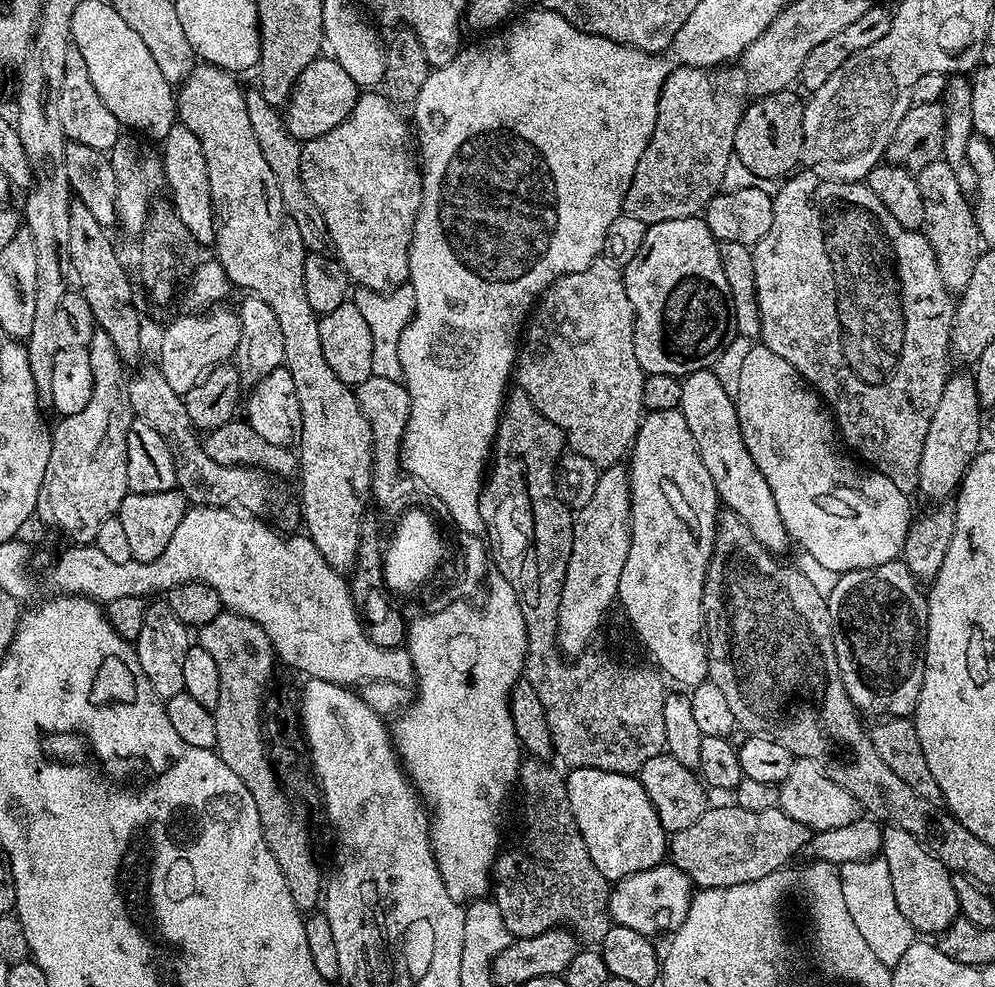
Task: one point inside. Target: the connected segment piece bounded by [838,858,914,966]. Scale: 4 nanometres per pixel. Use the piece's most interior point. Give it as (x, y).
(870, 902)

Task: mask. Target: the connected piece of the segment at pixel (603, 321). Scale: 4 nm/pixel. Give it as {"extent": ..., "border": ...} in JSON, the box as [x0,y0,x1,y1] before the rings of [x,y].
{"extent":[518,258,646,466],"border":[[[597,258],[586,270],[557,280],[550,289],[551,296],[544,325],[530,329],[528,345],[523,345],[518,360],[519,387],[532,397],[546,418],[564,431],[567,447],[573,453],[599,466],[617,463],[620,455],[631,449],[640,429],[646,375],[634,354],[636,312],[626,294],[621,269],[607,258]]]}

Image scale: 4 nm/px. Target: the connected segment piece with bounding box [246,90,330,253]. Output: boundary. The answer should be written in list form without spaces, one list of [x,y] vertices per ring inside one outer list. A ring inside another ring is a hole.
[[[259,90],[249,91],[246,99],[250,114],[250,126],[254,130],[254,138],[258,138],[258,146],[262,146],[262,158],[266,158],[266,166],[270,166],[270,174],[274,174],[274,178],[278,178],[278,194],[282,194],[284,215],[290,217],[294,226],[298,226],[298,234],[302,234],[302,242],[308,252],[327,253],[330,241],[326,222],[318,208],[314,206],[314,198],[310,198],[300,177],[301,141],[295,140],[289,135],[281,113],[266,102],[266,98]]]

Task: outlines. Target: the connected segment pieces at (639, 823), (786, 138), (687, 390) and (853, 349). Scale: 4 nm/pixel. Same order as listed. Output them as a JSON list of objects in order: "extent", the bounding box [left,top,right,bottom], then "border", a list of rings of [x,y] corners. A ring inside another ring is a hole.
[{"extent":[566,768,670,882],"border":[[[572,768],[566,776],[568,797],[572,813],[576,819],[578,830],[582,834],[582,842],[586,842],[586,850],[590,854],[590,862],[598,866],[605,881],[619,882],[639,872],[665,863],[670,852],[670,836],[664,831],[662,822],[656,813],[646,790],[640,785],[635,775],[612,773],[597,768]]]},{"extent":[732,90,804,180],"border":[[[792,90],[762,96],[753,99],[751,103],[741,116],[739,113],[735,121],[736,133],[732,136],[734,156],[740,160],[740,166],[745,168],[749,177],[757,176],[760,180],[772,180],[775,176],[787,177],[793,171],[791,168],[798,164],[804,104]]]},{"extent":[678,370,790,554],"border":[[[712,370],[692,372],[683,377],[678,410],[686,418],[690,434],[694,434],[702,466],[706,466],[706,471],[710,473],[721,505],[727,511],[729,508],[730,511],[736,512],[737,518],[744,523],[743,531],[751,536],[761,549],[775,554],[779,548],[790,544],[782,514],[778,514],[778,506],[774,506],[774,494],[770,494],[766,478],[762,478],[758,466],[754,466],[754,458],[750,458],[750,450],[746,450],[734,398],[722,390]]]},{"extent":[752,174,950,494],"border":[[[812,174],[804,175],[808,176],[793,175],[787,181],[789,184],[780,193],[775,193],[773,225],[770,226],[769,232],[752,248],[752,261],[756,275],[756,297],[760,306],[759,339],[762,341],[763,347],[774,350],[774,354],[778,354],[778,358],[786,358],[786,362],[790,362],[790,366],[794,366],[794,370],[798,370],[800,377],[807,380],[809,385],[815,389],[820,399],[828,405],[835,419],[841,441],[869,469],[878,471],[886,478],[890,478],[890,482],[894,482],[894,486],[898,486],[898,490],[902,490],[905,494],[915,493],[920,487],[922,446],[926,442],[926,434],[930,430],[934,410],[942,398],[942,390],[946,383],[944,362],[950,356],[950,308],[948,310],[947,306],[944,305],[946,289],[940,282],[936,260],[932,257],[928,240],[919,231],[909,231],[905,235],[908,237],[898,241],[896,248],[884,237],[879,222],[866,209],[856,205],[875,205],[877,203],[876,196],[867,183],[840,184],[844,182],[837,182],[832,178],[817,178]]]}]

